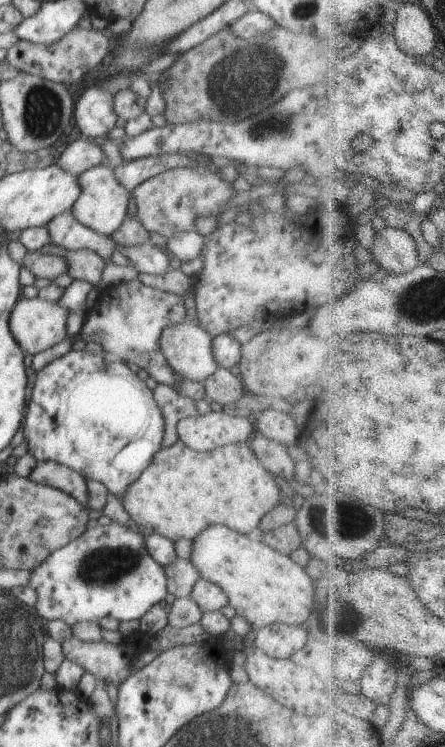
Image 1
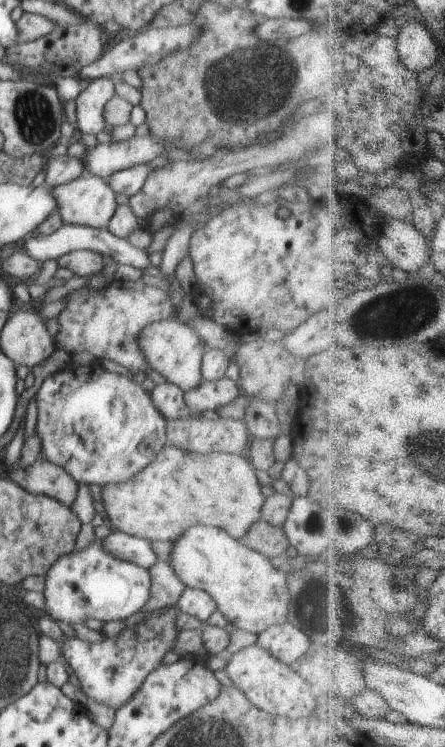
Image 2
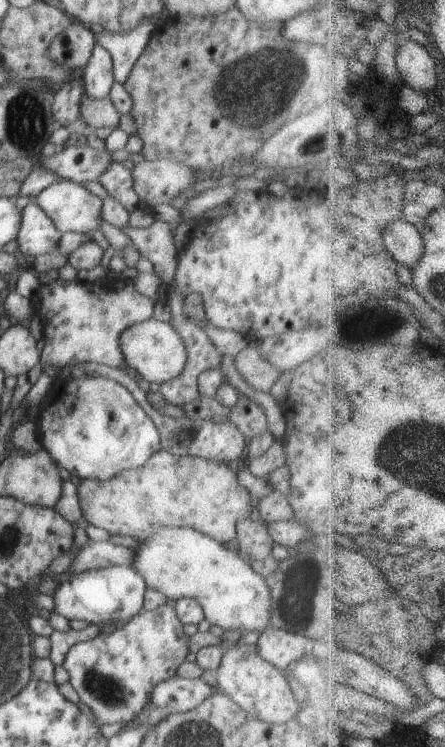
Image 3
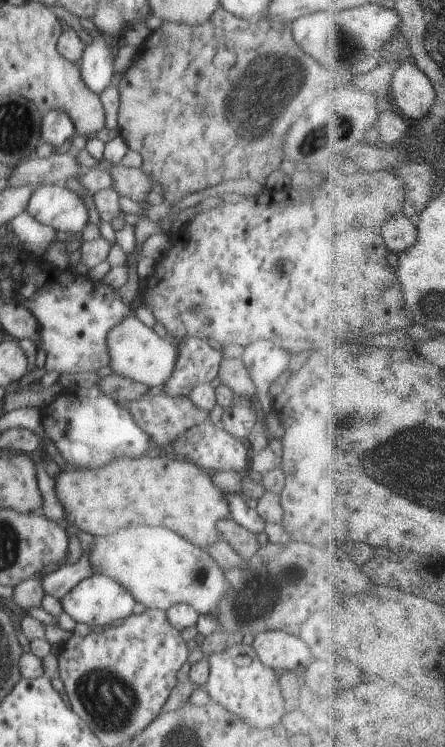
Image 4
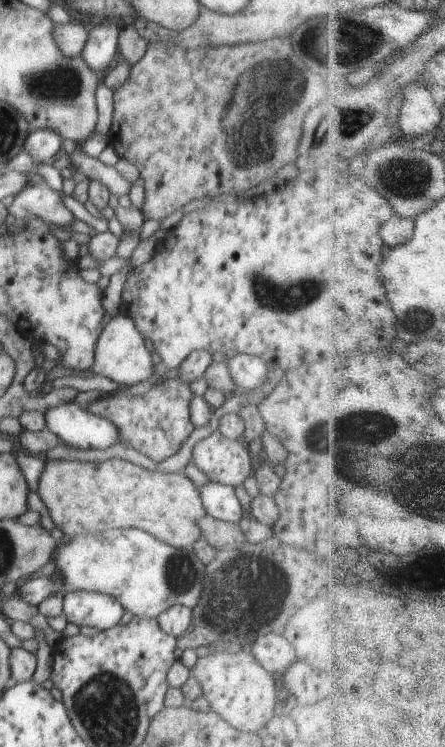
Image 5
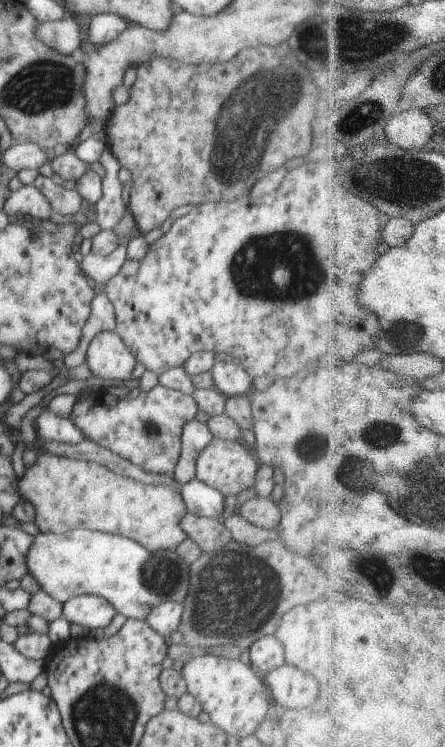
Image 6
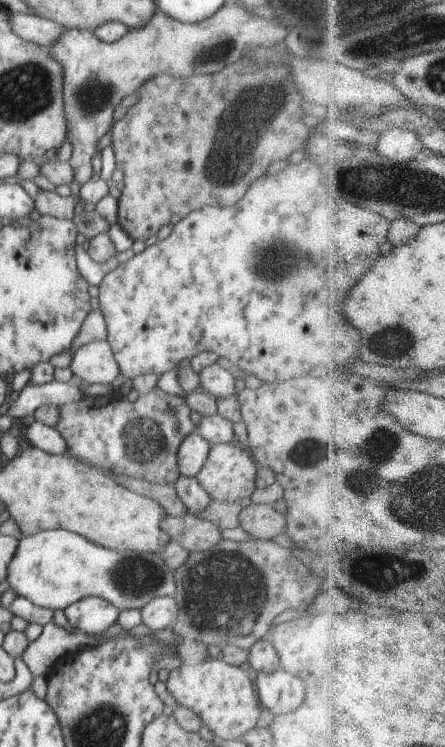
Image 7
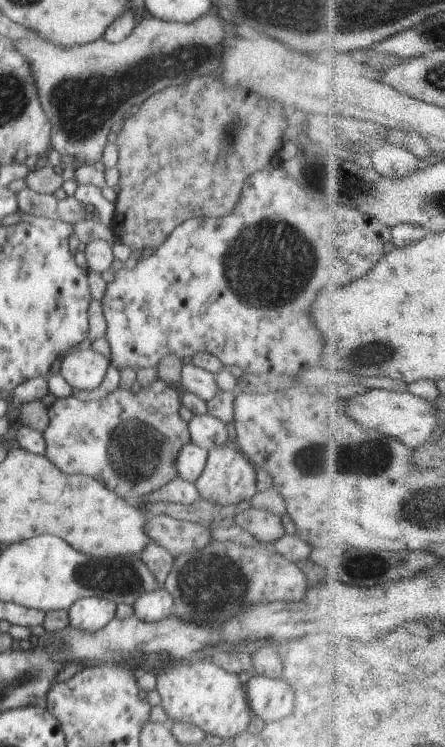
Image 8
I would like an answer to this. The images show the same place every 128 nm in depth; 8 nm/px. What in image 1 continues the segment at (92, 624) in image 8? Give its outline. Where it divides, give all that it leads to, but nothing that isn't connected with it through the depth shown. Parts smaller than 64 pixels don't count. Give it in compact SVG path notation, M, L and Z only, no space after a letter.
M116 521L108 526L86 529L30 572L29 586L37 594L36 612L44 620L63 620L69 627L79 622L97 622L104 616L112 616L119 621L139 619L150 607L163 604L167 593L165 568L148 555L145 537L126 528L124 523L116 524Z

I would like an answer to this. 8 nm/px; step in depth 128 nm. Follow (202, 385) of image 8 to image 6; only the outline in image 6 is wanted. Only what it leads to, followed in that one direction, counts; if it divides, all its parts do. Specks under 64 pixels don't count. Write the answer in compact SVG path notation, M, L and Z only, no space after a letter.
M215 361L210 370L214 388L226 397L246 395L248 390L256 387L253 376L250 376L240 363L232 361Z

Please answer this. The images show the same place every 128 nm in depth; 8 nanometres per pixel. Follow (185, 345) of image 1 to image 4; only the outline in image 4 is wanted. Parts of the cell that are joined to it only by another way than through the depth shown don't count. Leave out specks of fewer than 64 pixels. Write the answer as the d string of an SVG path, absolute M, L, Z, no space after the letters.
M133 309L108 331L106 346L108 347L109 365L114 373L149 387L167 382L174 370L174 362L178 355L178 350L172 340L160 338L152 328L136 317Z

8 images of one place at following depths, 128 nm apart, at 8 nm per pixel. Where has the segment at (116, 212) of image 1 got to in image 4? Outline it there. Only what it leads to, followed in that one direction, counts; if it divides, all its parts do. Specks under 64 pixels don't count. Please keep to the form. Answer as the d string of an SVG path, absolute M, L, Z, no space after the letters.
M60 184L36 186L25 211L43 225L65 233L81 234L88 221L88 210L82 199Z

